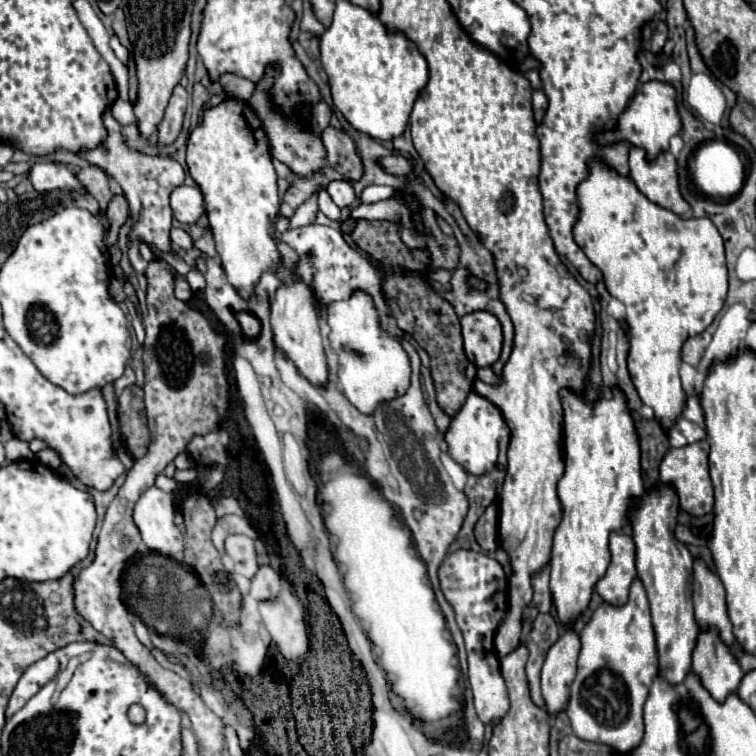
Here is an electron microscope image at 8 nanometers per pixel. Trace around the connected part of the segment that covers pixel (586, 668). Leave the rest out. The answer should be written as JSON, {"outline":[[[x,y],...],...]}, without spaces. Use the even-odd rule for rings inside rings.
{"outline":[[[640,579],[632,583],[630,599],[626,605],[614,607],[614,605],[602,603],[594,611],[592,619],[580,631],[580,643],[582,643],[582,649],[578,657],[578,673],[570,689],[570,703],[566,707],[566,715],[570,717],[572,729],[580,739],[606,743],[620,753],[630,753],[642,741],[642,735],[644,735],[642,707],[648,699],[650,685],[658,673],[658,655],[656,655],[654,627],[650,619],[650,605],[648,605],[646,591]]]}

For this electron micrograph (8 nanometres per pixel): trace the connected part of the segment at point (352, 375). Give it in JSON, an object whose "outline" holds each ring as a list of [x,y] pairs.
{"outline":[[[356,291],[348,301],[334,301],[324,309],[330,325],[328,341],[338,357],[338,381],[344,397],[364,415],[372,415],[384,401],[392,401],[410,387],[410,361],[396,339],[380,337],[380,323],[374,303],[362,291]]]}

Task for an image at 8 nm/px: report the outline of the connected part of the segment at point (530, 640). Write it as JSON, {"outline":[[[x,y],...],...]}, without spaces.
{"outline":[[[538,613],[534,623],[526,627],[522,635],[522,645],[526,645],[530,651],[530,657],[526,663],[530,695],[538,707],[544,707],[544,699],[540,695],[540,669],[542,669],[546,651],[558,641],[558,635],[560,635],[558,625],[550,613]]]}

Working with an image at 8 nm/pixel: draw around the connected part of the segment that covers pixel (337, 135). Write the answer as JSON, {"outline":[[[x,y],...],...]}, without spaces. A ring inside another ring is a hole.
{"outline":[[[328,127],[322,133],[322,143],[326,147],[328,159],[360,159],[354,141],[344,139],[344,137],[348,137],[344,131],[338,131],[338,129],[332,129],[332,127]]]}

